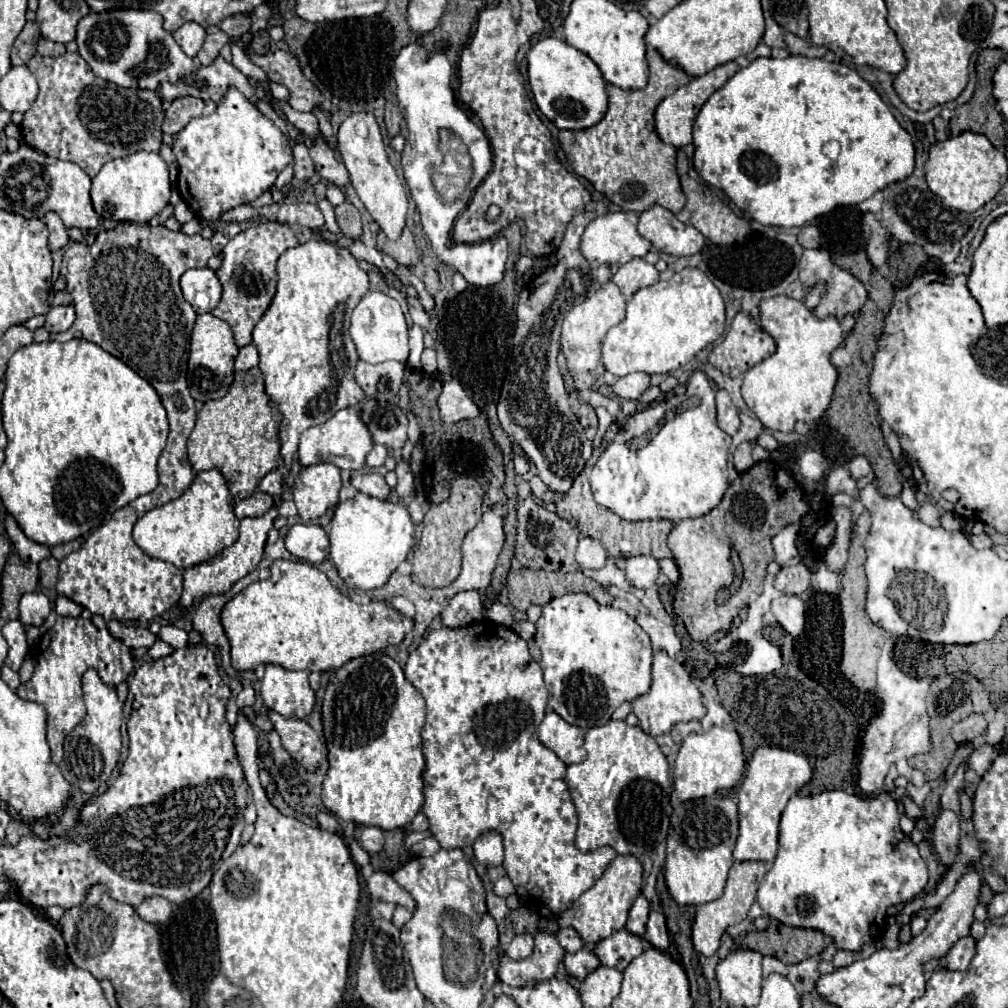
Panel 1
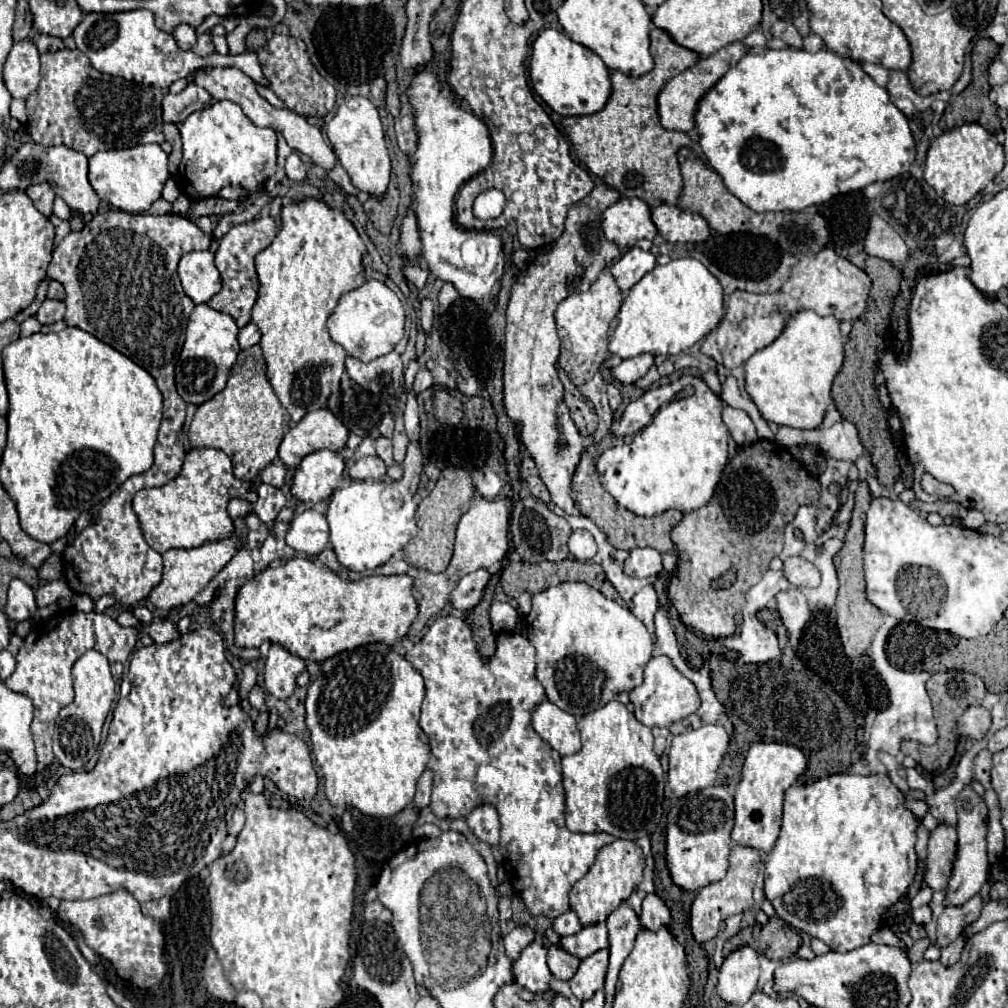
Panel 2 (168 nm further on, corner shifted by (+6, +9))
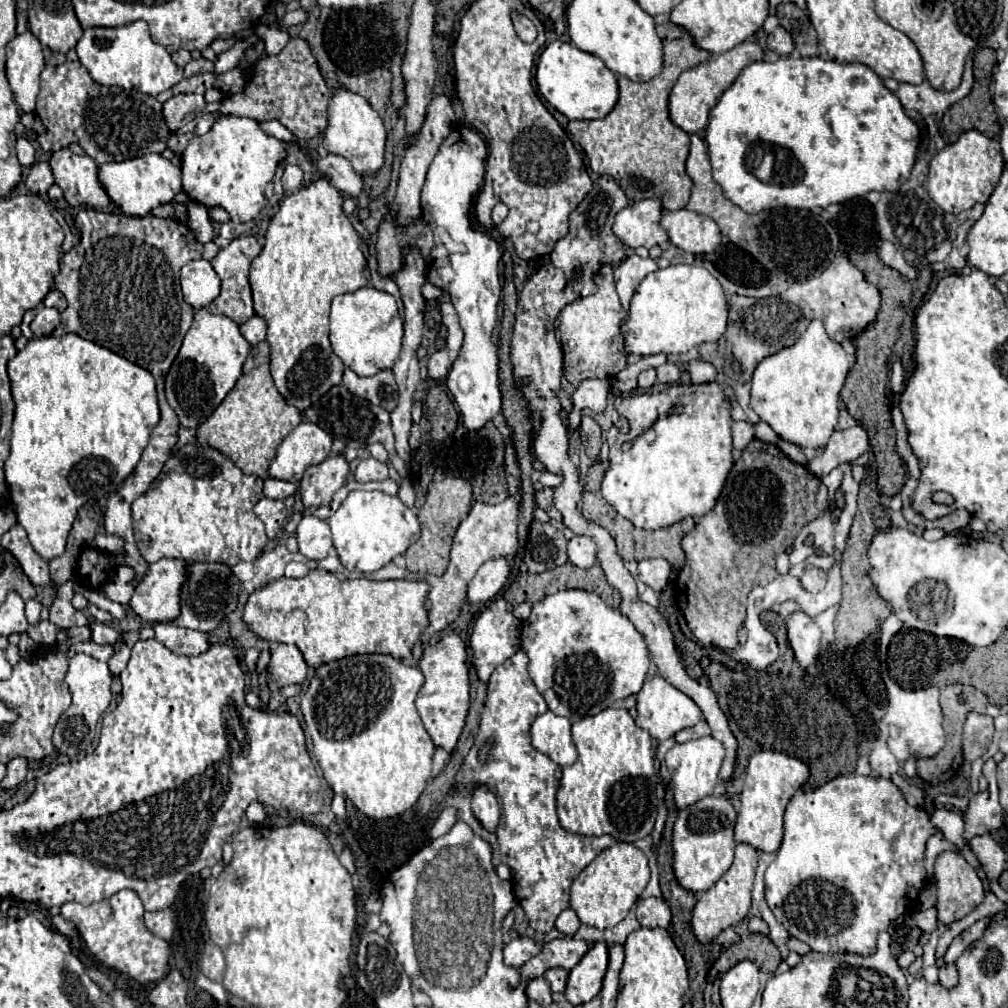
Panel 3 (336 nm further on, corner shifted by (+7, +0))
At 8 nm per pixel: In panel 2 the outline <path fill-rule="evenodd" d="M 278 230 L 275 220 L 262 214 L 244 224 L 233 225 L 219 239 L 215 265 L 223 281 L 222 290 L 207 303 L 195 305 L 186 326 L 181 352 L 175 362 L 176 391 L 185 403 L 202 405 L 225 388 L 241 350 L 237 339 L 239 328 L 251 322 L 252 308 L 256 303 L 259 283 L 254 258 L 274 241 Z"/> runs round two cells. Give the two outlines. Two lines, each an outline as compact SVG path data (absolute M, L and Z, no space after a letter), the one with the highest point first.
M262 214L244 224L233 227L219 239L219 247L215 251L215 265L222 278L222 290L213 295L207 302L209 307L231 315L239 328L251 322L251 313L256 303L258 291L258 277L255 268L256 255L266 249L278 233L279 226L267 214Z
M207 303L195 305L186 326L181 352L175 362L176 391L185 403L199 406L223 391L241 350L238 332L239 327L231 315L212 309Z

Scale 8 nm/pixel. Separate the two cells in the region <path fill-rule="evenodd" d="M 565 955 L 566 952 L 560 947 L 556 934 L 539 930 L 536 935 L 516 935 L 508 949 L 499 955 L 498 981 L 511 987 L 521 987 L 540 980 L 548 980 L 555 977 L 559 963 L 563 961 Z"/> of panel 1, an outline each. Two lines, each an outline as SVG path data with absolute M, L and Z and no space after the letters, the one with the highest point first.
M539 930L533 938L535 948L528 958L512 960L503 952L499 955L498 981L511 987L521 987L555 977L559 963L566 955L557 935Z
M516 935L504 953L510 956L512 960L520 960L532 955L534 948L535 940L533 935Z

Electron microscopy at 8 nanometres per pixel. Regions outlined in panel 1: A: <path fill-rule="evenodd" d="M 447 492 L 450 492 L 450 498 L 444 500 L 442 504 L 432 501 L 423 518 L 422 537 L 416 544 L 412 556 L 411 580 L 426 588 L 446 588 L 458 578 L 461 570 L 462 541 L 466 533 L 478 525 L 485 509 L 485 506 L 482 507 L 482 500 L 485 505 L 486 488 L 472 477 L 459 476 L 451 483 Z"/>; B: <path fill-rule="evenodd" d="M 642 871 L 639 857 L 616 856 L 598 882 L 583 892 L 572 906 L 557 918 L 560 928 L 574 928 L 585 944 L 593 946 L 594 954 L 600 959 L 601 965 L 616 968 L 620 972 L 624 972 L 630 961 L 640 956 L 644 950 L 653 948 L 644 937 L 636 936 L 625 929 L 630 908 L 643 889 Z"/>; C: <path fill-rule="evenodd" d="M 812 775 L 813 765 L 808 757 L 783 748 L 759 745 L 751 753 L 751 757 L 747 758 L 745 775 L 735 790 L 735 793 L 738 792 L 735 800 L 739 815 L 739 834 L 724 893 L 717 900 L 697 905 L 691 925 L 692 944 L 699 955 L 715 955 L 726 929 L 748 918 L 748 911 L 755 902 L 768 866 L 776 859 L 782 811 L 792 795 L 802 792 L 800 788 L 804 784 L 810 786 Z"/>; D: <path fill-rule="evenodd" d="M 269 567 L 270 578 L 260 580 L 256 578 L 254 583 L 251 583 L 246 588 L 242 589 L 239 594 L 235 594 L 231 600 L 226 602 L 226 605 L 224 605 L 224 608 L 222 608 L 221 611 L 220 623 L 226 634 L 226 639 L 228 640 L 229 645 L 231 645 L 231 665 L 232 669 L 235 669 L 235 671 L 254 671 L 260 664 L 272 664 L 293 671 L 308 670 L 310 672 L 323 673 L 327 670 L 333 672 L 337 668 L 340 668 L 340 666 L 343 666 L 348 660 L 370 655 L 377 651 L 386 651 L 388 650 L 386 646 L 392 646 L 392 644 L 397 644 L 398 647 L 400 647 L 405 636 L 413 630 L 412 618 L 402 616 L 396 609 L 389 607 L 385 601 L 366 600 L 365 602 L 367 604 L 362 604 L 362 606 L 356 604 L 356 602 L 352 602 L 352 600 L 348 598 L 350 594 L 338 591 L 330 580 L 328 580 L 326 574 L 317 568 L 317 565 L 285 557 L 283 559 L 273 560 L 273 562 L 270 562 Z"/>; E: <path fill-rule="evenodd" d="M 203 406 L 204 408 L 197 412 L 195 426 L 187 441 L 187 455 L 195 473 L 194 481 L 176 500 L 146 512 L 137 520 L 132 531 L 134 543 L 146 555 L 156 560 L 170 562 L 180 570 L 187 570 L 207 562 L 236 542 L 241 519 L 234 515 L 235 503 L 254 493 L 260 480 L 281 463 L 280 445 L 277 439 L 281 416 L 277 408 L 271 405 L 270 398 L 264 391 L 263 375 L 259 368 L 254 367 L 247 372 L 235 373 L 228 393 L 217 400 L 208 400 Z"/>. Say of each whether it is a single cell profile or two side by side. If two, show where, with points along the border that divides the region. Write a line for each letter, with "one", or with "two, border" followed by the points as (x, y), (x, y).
A: one
B: two, border (624, 929), (614, 931), (600, 939), (593, 946)
C: two, border (733, 861), (758, 860), (768, 865)
D: one
E: two, border (195, 473), (205, 469), (217, 469), (226, 480), (229, 494), (235, 502)

